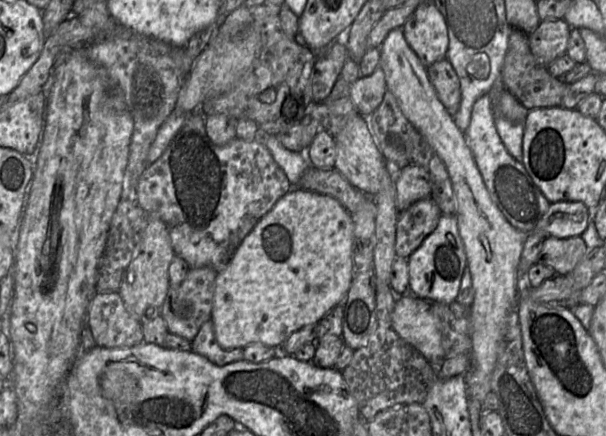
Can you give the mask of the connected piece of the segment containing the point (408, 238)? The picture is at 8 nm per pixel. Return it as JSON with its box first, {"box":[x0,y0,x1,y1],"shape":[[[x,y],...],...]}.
{"box":[396,197,441,259],"shape":[[[432,197],[418,200],[399,212],[396,224],[396,256],[407,259],[435,230],[441,215]]]}

